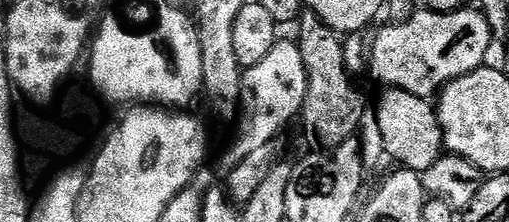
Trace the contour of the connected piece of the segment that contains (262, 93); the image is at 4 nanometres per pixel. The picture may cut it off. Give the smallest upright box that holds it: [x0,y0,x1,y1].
[220,39,308,174]

